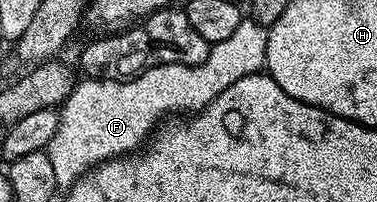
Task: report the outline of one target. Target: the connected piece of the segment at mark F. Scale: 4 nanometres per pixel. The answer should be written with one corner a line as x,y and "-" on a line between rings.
243,19
228,39
209,46
207,59
203,59
203,63
198,65
156,65
145,69
136,77
120,81
85,79
82,80
82,85
81,82
74,84
69,96
60,102
57,130
47,146
51,168
55,170
58,186
74,185
96,165
102,165
105,161
110,161
112,157
123,157
140,150
150,140
154,130
168,118
165,117
168,113
192,115
197,110
210,105
220,93
227,91
227,87
231,87
231,83
252,73
262,72
265,69
268,38
269,30
266,26
252,19

